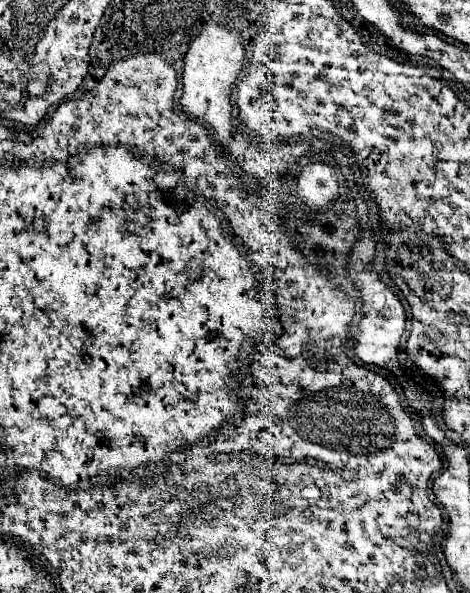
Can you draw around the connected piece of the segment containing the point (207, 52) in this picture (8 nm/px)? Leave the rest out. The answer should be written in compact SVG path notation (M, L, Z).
M211 21L209 25L203 27L199 37L191 41L191 47L185 55L185 67L183 67L183 79L181 79L183 95L179 103L183 111L189 113L191 117L205 119L215 131L215 137L219 139L223 147L233 143L229 141L235 131L231 91L233 91L233 83L237 83L243 71L243 61L247 55L247 41L249 41L247 33L235 33L231 27Z

